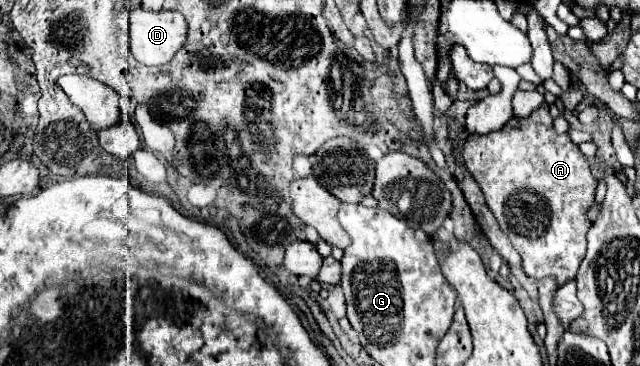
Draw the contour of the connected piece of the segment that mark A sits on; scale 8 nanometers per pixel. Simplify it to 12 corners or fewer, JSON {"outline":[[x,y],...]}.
{"outline":[[549,106],[465,166],[531,278],[575,278],[597,180]]}

